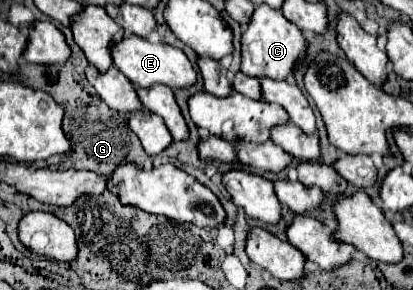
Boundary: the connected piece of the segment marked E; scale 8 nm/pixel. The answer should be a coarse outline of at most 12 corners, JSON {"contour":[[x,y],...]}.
{"contour":[[126,35],[114,65],[138,87],[192,87],[182,49]]}

